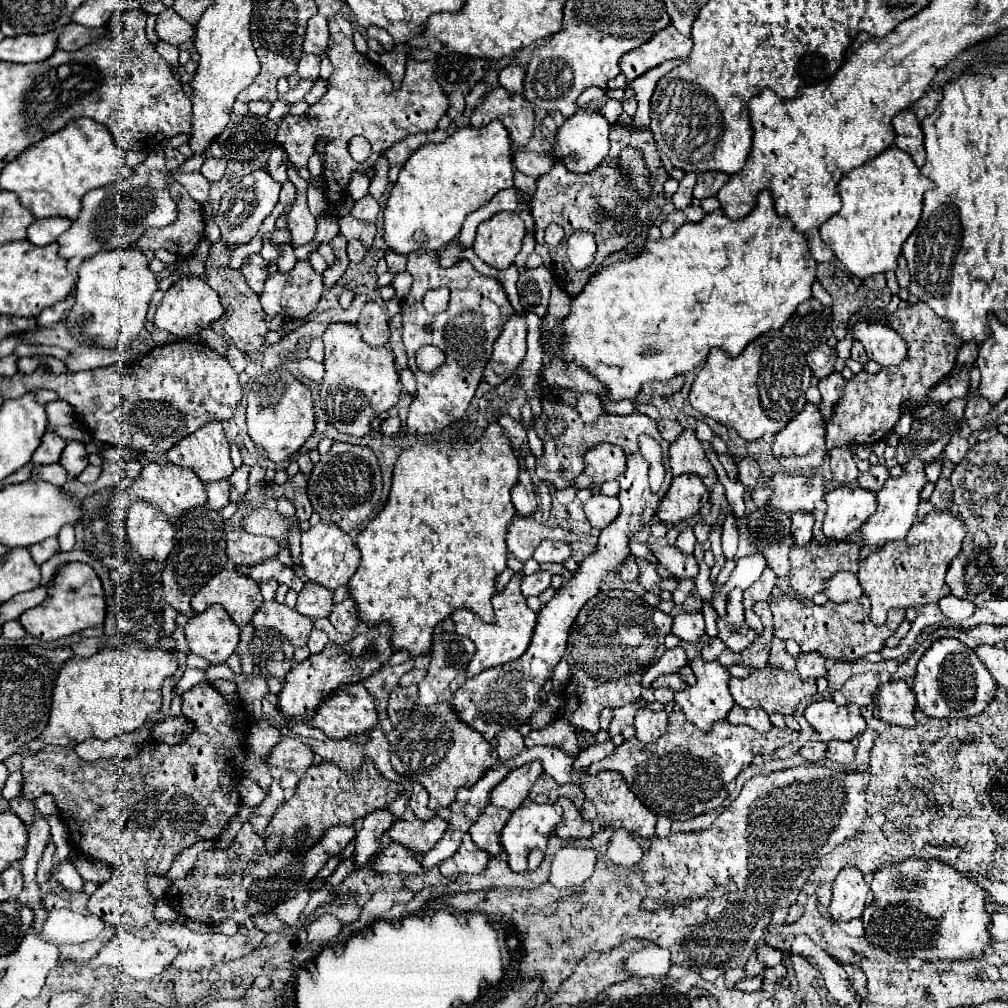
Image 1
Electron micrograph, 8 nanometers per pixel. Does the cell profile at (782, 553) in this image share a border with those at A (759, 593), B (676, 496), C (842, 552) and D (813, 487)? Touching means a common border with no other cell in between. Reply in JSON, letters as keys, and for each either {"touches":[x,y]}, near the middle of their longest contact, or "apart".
{"A":{"touches":[773,571]},"B":"apart","C":{"touches":[788,560]},"D":{"touches":[779,508]}}

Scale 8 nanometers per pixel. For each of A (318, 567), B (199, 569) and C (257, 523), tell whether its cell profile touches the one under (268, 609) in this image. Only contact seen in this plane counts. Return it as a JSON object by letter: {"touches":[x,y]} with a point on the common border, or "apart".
{"A":"apart","B":"apart","C":"apart"}

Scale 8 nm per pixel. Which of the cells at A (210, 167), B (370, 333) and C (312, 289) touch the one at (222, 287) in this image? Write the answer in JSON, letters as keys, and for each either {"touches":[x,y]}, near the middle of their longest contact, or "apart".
{"A":"apart","B":"apart","C":{"touches":[266,313]}}

